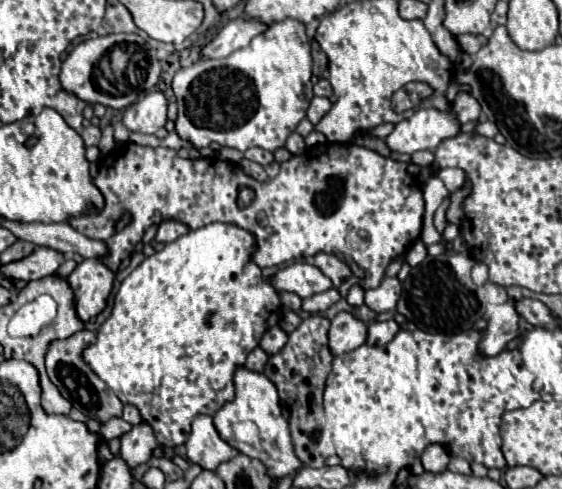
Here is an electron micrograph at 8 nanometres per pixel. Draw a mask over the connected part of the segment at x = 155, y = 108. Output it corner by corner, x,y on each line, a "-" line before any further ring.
156,90
156,92
146,94
136,104
128,106
122,122
132,132
154,134
158,128
166,124
168,120
166,112
168,112
168,98
160,90

